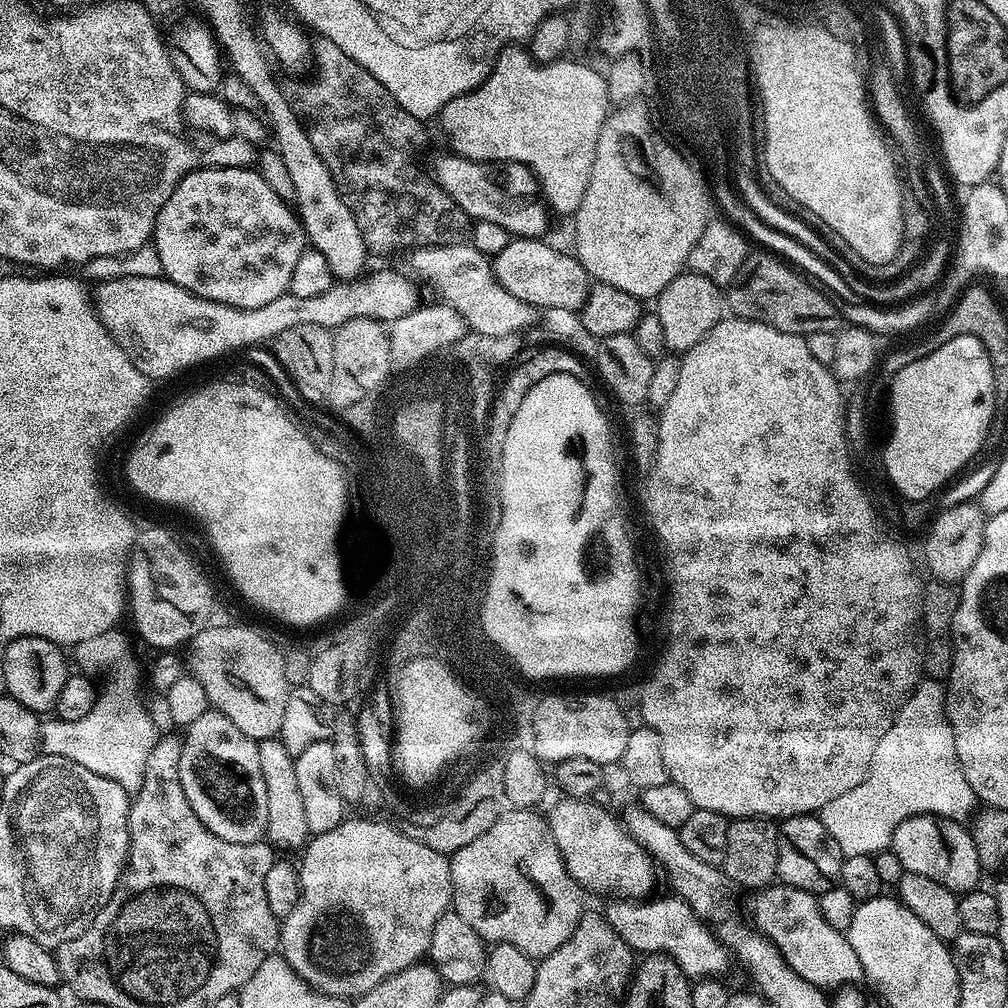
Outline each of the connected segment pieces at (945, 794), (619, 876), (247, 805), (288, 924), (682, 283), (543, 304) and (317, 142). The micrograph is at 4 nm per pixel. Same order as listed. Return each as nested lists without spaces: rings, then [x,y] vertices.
[[[921,679],[916,689],[908,696],[904,705],[896,712],[894,722],[878,746],[874,746],[874,758],[870,758],[870,770],[864,781],[854,786],[854,790],[826,802],[818,815],[827,824],[830,834],[839,840],[845,856],[872,856],[883,852],[892,843],[892,835],[897,826],[911,816],[941,816],[947,820],[964,822],[973,815],[978,801],[954,750],[954,734],[948,721],[948,710],[944,706],[946,688],[941,681]]]
[[[560,798],[560,801],[546,812],[546,819],[550,826],[550,834],[562,854],[562,862],[566,870],[574,877],[585,893],[597,892],[600,896],[617,896],[620,902],[640,902],[653,895],[652,887],[656,884],[658,868],[648,851],[628,833],[619,819],[611,816],[607,807],[593,804],[591,799],[569,800]]]
[[[209,710],[202,718],[190,722],[182,732],[180,757],[178,758],[178,778],[194,814],[218,838],[235,844],[257,843],[266,833],[266,782],[262,782],[262,770],[258,766],[257,741],[251,740],[226,714]]]
[[[346,818],[334,830],[326,830],[326,834],[312,836],[303,849],[304,857],[298,860],[300,874],[300,897],[290,910],[288,916],[283,917],[280,924],[280,947],[286,963],[304,979],[311,988],[317,988],[319,992],[325,992],[328,996],[342,996],[345,998],[359,998],[364,996],[374,986],[378,986],[386,978],[398,974],[403,968],[409,968],[412,964],[421,963],[428,956],[430,938],[434,934],[434,922],[442,918],[444,912],[449,911],[452,903],[452,879],[450,878],[449,857],[437,850],[430,850],[428,845],[415,841],[408,836],[407,831],[391,828],[388,824],[382,824],[378,820],[352,820]]]
[[[685,270],[655,297],[654,311],[658,322],[662,322],[662,331],[666,333],[665,349],[683,354],[702,342],[702,338],[714,330],[719,320],[725,319],[726,296],[721,285],[710,282],[710,278],[702,278],[702,274]]]
[[[513,238],[506,246],[506,250],[502,250],[502,254],[498,254],[492,260],[496,281],[502,286],[506,286],[506,290],[510,290],[510,294],[514,294],[514,298],[522,298],[522,302],[532,304],[537,310],[557,308],[558,310],[576,312],[584,307],[588,297],[589,274],[571,251],[559,252],[558,249],[543,244],[544,242],[540,238]]]
[[[321,35],[315,39],[310,44],[310,56],[316,59],[316,77],[290,92],[292,109],[300,116],[314,150],[318,150],[322,162],[326,162],[338,194],[346,206],[350,206],[369,253],[400,252],[403,248],[412,250],[417,246],[433,248],[461,243],[469,235],[470,217],[453,205],[451,198],[429,173],[427,176],[420,169],[420,151],[428,140],[425,121],[402,110],[390,90],[386,90],[386,86],[382,86],[374,74],[342,54],[334,42]]]

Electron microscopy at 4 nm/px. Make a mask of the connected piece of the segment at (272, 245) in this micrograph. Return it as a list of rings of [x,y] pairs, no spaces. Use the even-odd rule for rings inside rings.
[[[197,166],[181,178],[174,190],[174,194],[170,194],[170,198],[166,198],[166,206],[162,206],[162,210],[156,219],[154,245],[161,259],[163,275],[167,279],[173,280],[178,286],[182,286],[190,294],[213,300],[216,304],[225,304],[235,308],[257,308],[258,306],[266,306],[266,302],[274,302],[274,298],[283,296],[288,291],[290,277],[294,274],[294,265],[298,263],[298,258],[302,258],[304,253],[306,237],[304,227],[300,224],[300,217],[296,215],[293,205],[279,197],[263,181],[263,178],[256,170],[251,167],[229,168],[221,166],[221,168],[203,168],[203,166]]]

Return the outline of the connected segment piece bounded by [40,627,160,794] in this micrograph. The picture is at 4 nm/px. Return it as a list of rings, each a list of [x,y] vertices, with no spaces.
[[[114,627],[73,645],[70,656],[81,673],[98,676],[106,672],[106,682],[97,693],[94,708],[85,717],[68,722],[56,716],[41,723],[40,752],[54,758],[70,758],[70,762],[78,762],[78,766],[86,766],[86,770],[118,782],[124,792],[135,794],[144,781],[146,758],[150,758],[160,730],[137,698],[142,672],[138,670],[132,642],[122,628]]]

